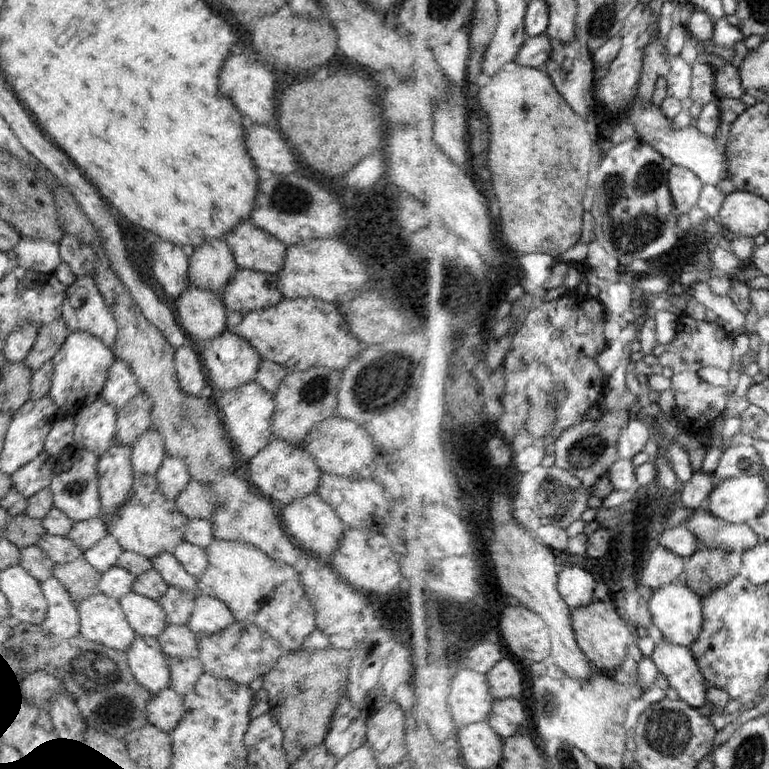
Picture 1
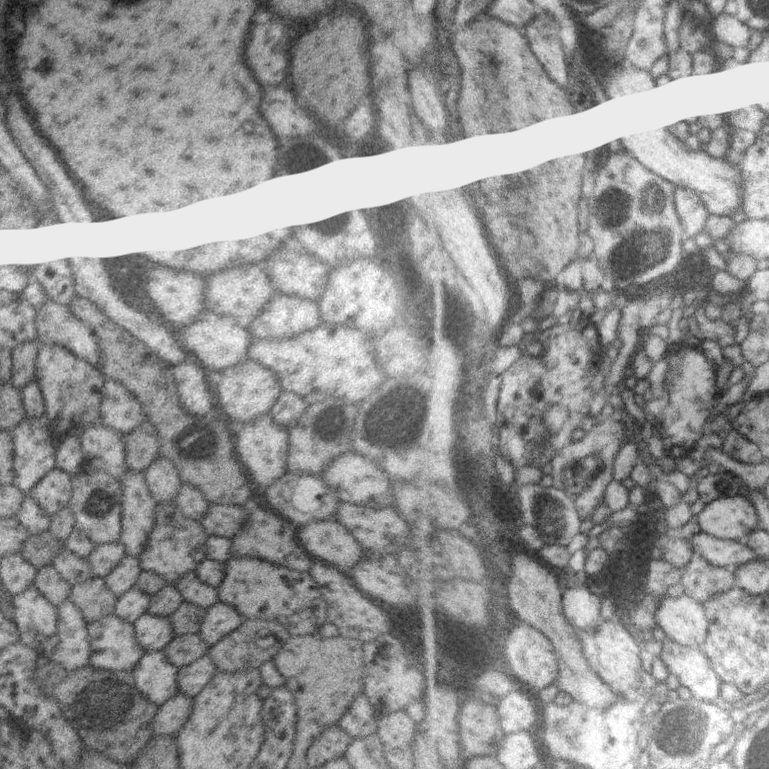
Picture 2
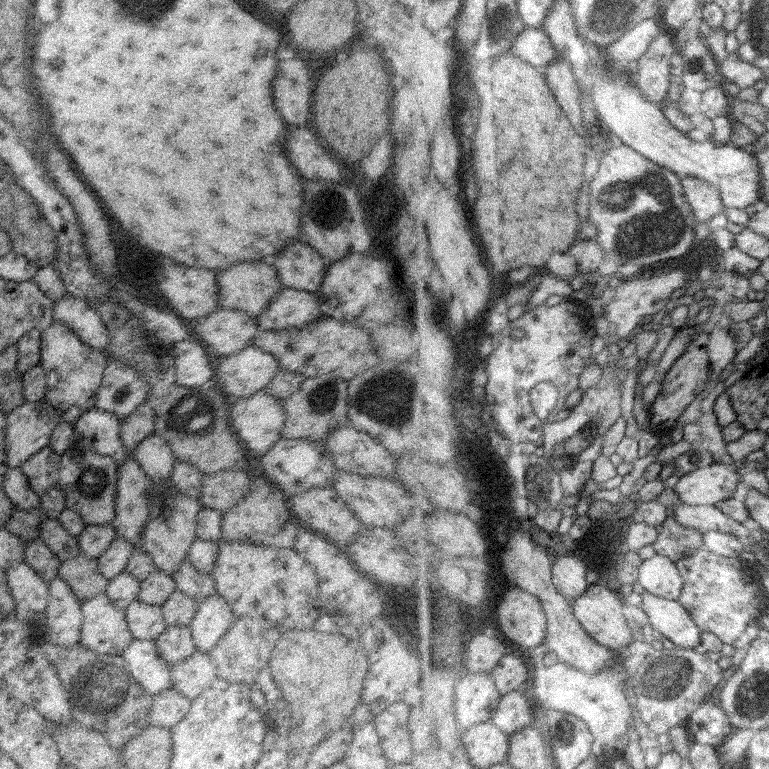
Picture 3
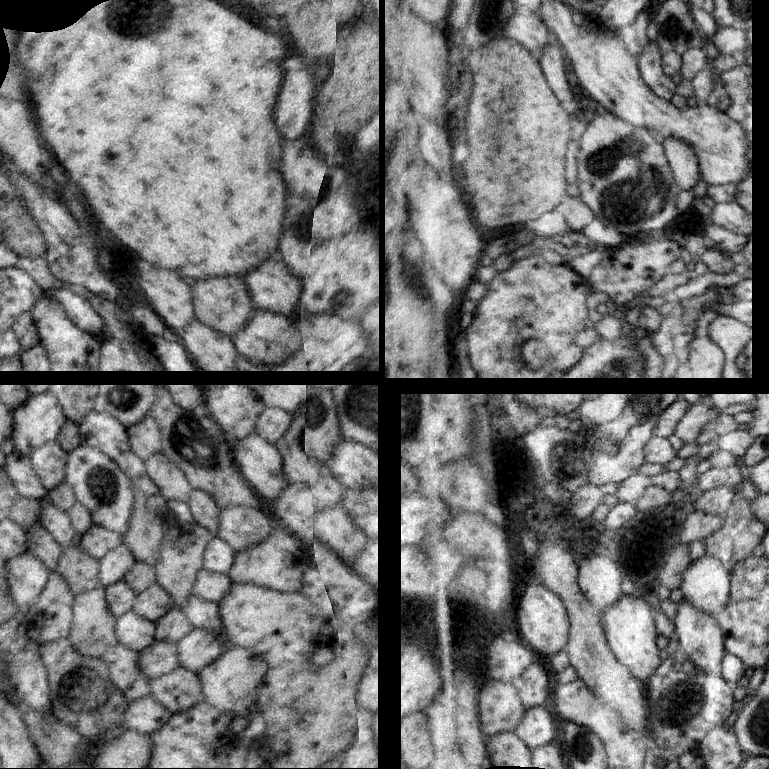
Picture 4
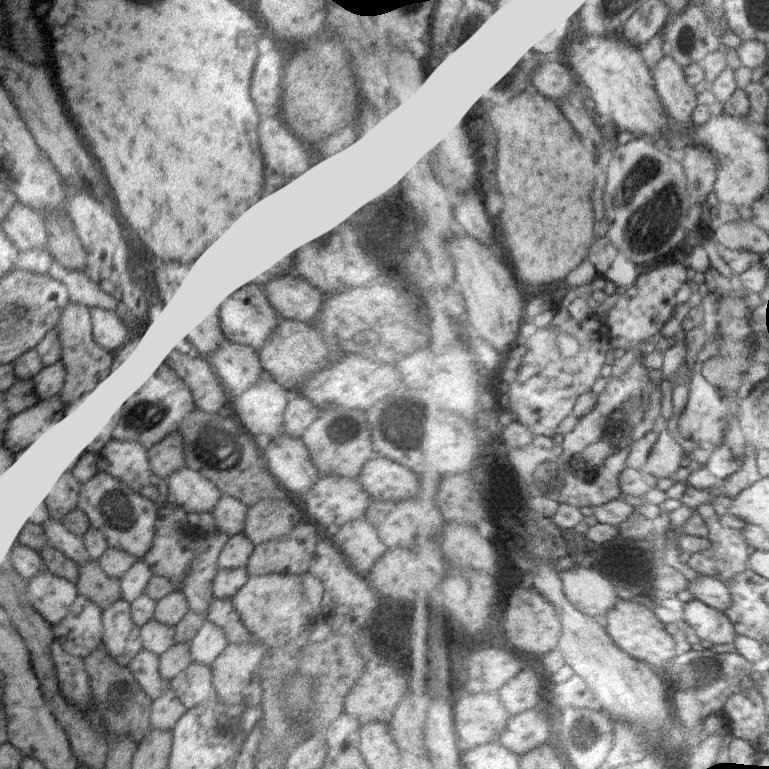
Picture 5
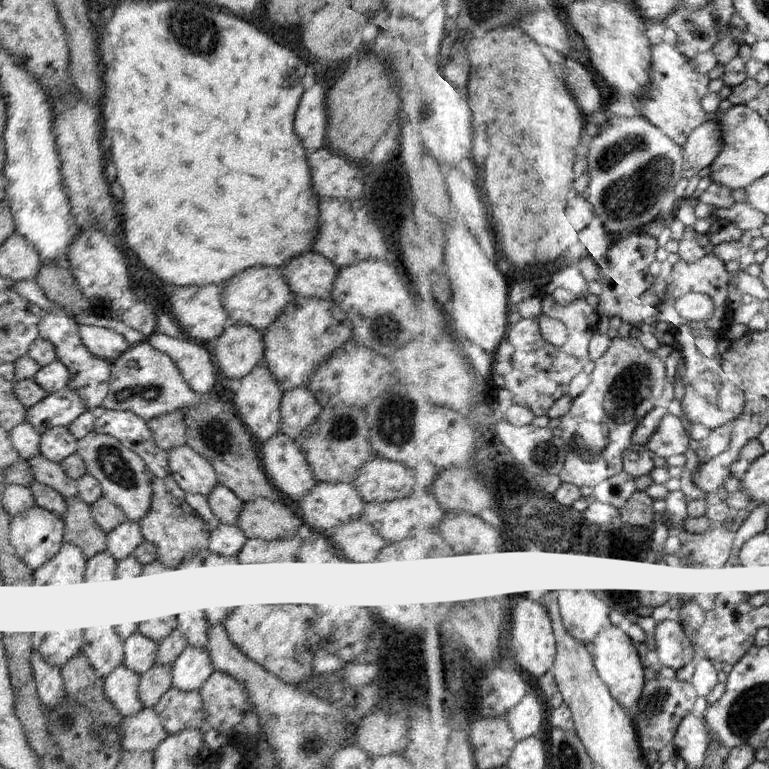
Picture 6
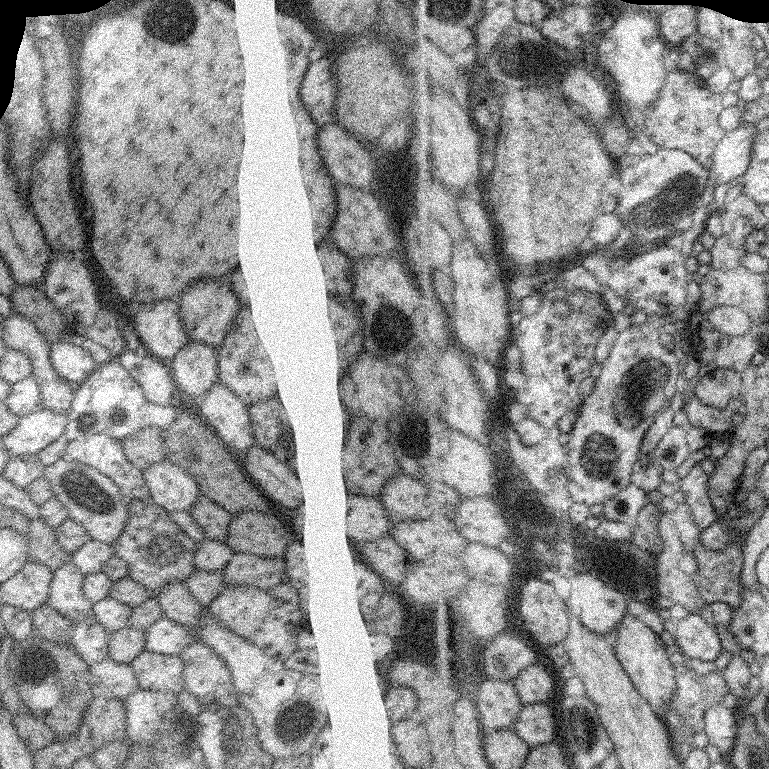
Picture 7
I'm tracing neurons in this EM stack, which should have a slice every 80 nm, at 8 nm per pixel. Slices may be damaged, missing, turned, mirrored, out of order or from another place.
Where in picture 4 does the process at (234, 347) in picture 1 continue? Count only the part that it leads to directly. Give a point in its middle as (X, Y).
(233, 410)

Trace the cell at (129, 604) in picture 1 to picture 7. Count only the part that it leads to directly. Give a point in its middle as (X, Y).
(114, 615)

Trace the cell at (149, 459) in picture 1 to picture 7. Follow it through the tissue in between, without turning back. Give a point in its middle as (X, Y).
(173, 489)

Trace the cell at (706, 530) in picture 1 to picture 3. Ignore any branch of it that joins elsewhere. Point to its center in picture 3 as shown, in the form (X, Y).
(706, 519)

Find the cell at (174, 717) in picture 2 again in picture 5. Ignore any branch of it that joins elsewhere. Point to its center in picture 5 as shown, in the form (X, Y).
(165, 713)

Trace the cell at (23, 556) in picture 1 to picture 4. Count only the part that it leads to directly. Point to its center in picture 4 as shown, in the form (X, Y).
(40, 543)

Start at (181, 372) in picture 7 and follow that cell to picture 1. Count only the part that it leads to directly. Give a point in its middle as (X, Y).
(199, 310)

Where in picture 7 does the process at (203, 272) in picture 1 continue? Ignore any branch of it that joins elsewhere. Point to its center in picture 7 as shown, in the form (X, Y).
(207, 310)

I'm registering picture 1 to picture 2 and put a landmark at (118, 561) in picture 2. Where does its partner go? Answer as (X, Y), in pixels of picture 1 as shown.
(99, 540)

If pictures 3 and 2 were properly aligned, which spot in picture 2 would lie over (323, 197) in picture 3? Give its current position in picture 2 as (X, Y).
(306, 153)

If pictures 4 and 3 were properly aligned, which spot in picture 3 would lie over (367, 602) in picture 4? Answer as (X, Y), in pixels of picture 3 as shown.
(371, 601)

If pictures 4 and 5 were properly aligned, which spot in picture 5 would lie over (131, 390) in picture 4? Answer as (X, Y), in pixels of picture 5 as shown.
(152, 404)

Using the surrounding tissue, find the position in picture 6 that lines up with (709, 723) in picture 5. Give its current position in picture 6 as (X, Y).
(660, 758)

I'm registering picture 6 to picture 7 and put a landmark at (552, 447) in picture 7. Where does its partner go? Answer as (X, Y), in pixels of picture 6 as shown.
(542, 429)

